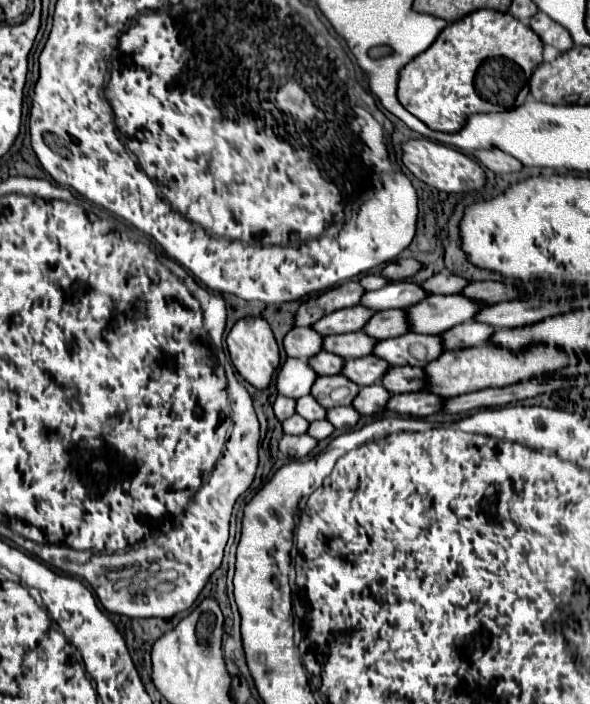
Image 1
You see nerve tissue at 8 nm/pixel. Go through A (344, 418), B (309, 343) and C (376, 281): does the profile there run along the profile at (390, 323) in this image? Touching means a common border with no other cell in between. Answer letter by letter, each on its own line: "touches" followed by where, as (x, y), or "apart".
A: apart
B: apart
C: apart

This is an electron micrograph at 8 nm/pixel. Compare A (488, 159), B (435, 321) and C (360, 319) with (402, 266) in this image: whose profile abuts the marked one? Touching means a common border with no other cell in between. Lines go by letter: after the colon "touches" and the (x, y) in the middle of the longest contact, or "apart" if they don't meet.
A: apart
B: apart
C: apart

